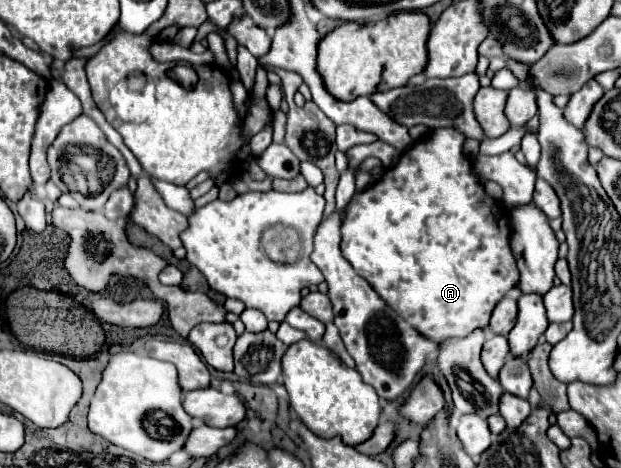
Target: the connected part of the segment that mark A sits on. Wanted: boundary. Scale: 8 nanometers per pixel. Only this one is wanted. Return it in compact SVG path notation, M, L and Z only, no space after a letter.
M455 128L429 130L427 136L419 138L411 146L411 150L401 154L397 164L393 168L385 170L383 176L371 188L367 188L363 192L357 192L351 198L351 202L347 204L347 208L343 212L343 222L341 222L341 252L343 252L343 258L347 262L351 262L351 266L371 284L371 288L379 294L379 298L385 300L385 304L389 308L393 308L401 318L409 320L411 326L419 334L423 334L425 338L431 338L435 344L441 344L441 342L451 340L451 338L465 338L473 330L485 328L489 324L489 318L491 318L491 312L493 312L495 304L509 290L513 290L515 284L519 282L517 260L515 260L515 256L511 252L511 244L509 244L509 236L511 236L509 208L501 200L495 200L485 192L485 180L477 178L471 160L463 152L463 144L465 144L465 136Z

